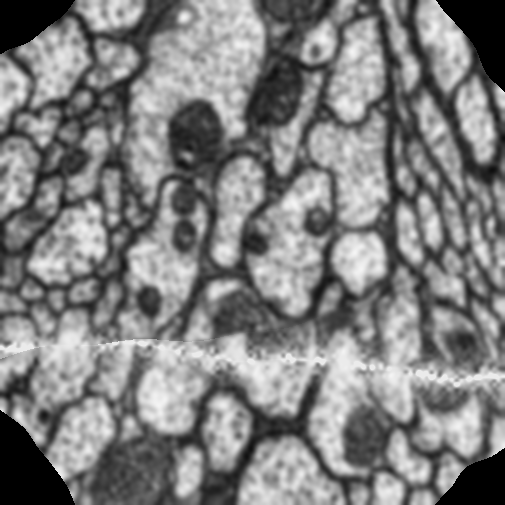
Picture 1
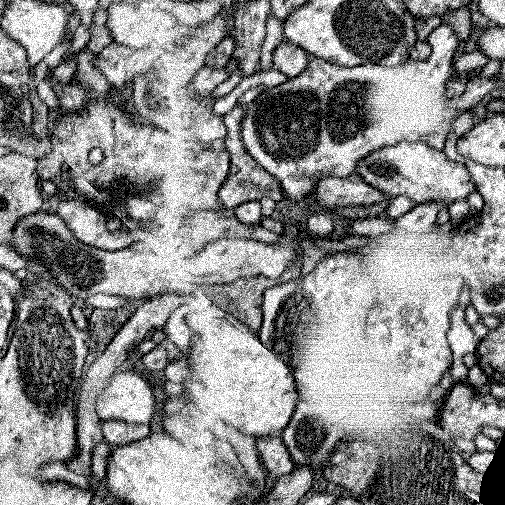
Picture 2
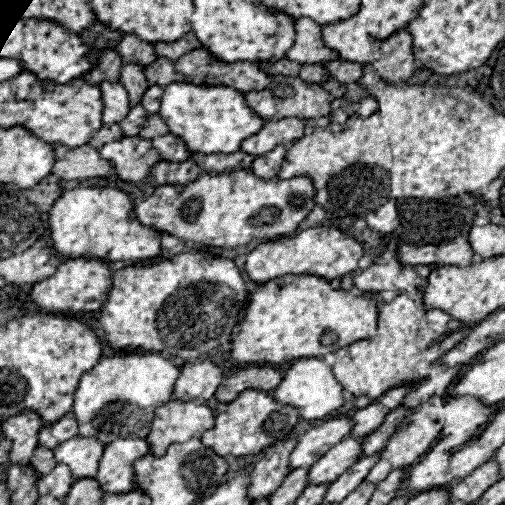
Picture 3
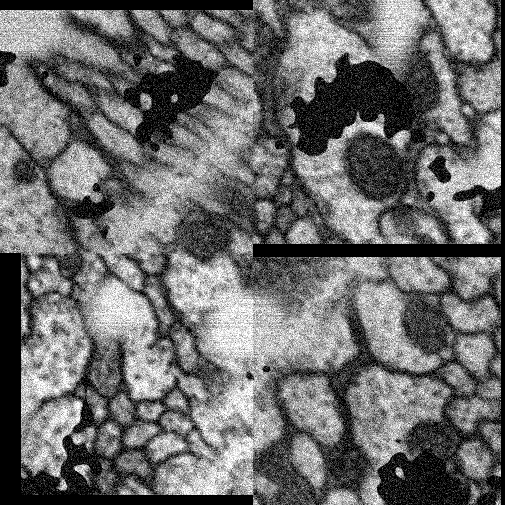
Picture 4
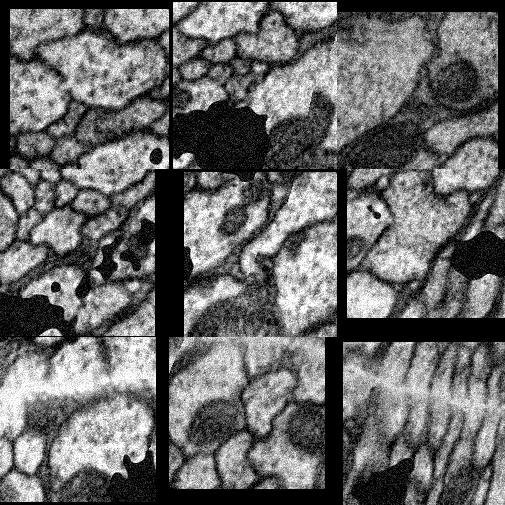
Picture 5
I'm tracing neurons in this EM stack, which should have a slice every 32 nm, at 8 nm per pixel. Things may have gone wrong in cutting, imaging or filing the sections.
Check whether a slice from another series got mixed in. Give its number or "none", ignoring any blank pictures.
2

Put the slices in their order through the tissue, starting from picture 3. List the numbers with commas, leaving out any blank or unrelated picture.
3, 5, 4, 1

